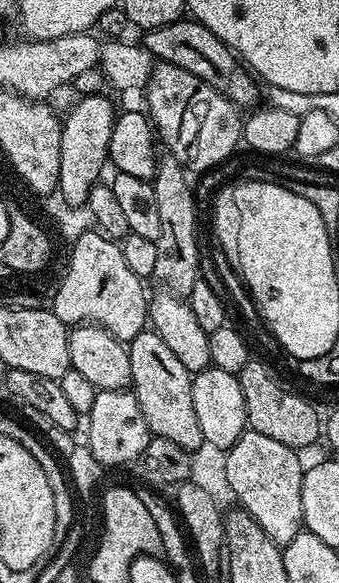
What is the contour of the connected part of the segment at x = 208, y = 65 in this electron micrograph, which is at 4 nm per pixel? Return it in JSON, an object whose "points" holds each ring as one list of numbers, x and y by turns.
{"points":[[183,17,171,25,144,32,143,38,143,46,153,55,154,60,174,63,179,65,179,69,187,69,187,73,207,81,207,85,211,85,220,95,230,99,238,109,253,109,258,106,257,98,260,95,262,98,262,88,250,78,241,60,229,50,229,46,219,41,219,37,211,33,211,29,207,29,196,19]]}

